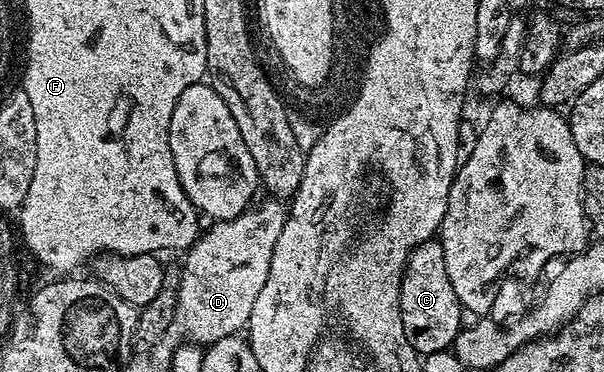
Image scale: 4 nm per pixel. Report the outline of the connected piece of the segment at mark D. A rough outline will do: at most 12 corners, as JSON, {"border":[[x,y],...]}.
{"border":[[285,200],[214,221],[185,254],[176,329],[249,326]]}

